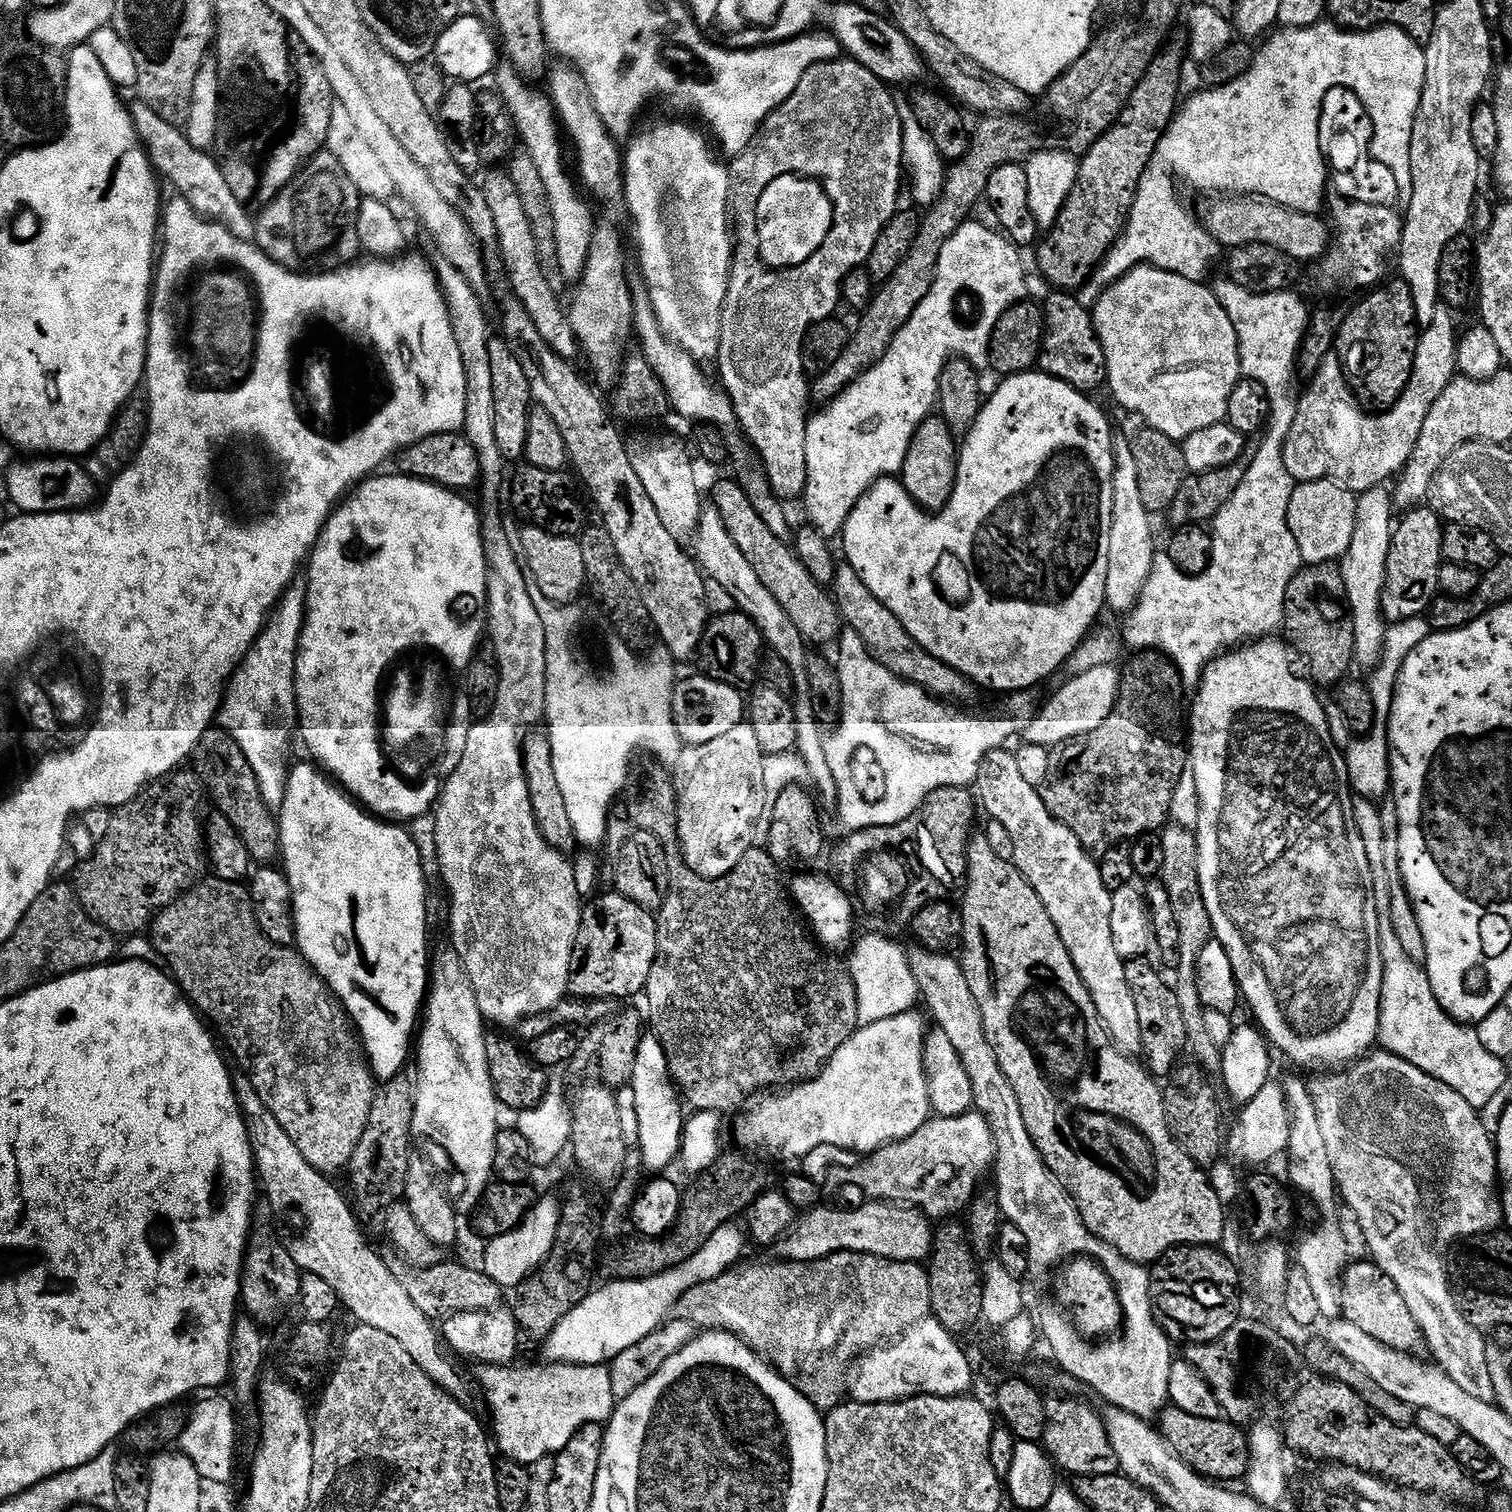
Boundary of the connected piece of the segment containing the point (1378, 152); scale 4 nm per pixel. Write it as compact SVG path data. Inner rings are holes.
M1382 24L1358 32L1360 30L1350 30L1348 33L1348 124L1356 127L1365 123L1366 116L1375 114L1371 119L1372 141L1370 151L1373 159L1380 163L1391 165L1396 151L1395 165L1401 168L1407 167L1409 162L1409 146L1412 144L1413 122L1416 121L1417 110L1423 98L1424 89L1427 87L1427 79L1420 76L1420 80L1412 80L1412 48L1421 48L1421 43L1417 42L1407 31L1396 25Z

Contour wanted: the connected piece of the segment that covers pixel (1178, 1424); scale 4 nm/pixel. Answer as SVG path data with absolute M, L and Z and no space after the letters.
M1165 1406L1158 1417L1158 1430L1164 1441L1184 1459L1195 1472L1216 1482L1243 1481L1249 1468L1249 1437L1245 1429L1227 1418L1211 1420L1196 1417L1175 1406Z

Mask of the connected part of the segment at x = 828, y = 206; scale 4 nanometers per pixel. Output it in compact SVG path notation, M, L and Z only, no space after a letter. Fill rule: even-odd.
M766 174L766 177L764 175L750 176L746 184L752 192L761 188L756 202L756 220L752 222L752 228L758 233L758 248L754 250L754 246L752 248L748 246L740 254L733 254L733 256L762 258L762 260L768 260L768 270L778 270L778 264L782 262L798 262L802 258L806 260L812 258L818 252L816 250L827 243L836 215L833 200L821 181L791 174L784 174L772 181Z

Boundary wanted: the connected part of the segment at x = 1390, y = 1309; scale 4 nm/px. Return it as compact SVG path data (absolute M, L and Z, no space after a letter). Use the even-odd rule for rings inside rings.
M1356 1260L1348 1264L1340 1280L1338 1302L1342 1304L1343 1317L1350 1321L1357 1331L1400 1352L1412 1354L1412 1336L1406 1334L1402 1322L1408 1306L1390 1276L1384 1274L1373 1261Z

